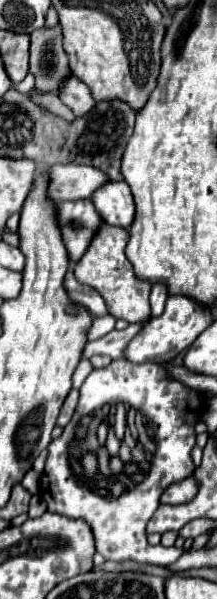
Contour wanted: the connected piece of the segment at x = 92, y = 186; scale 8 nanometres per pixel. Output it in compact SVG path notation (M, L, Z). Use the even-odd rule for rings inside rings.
M60 164L50 168L50 194L54 200L86 200L92 194L110 182L110 176L104 170L82 164Z

